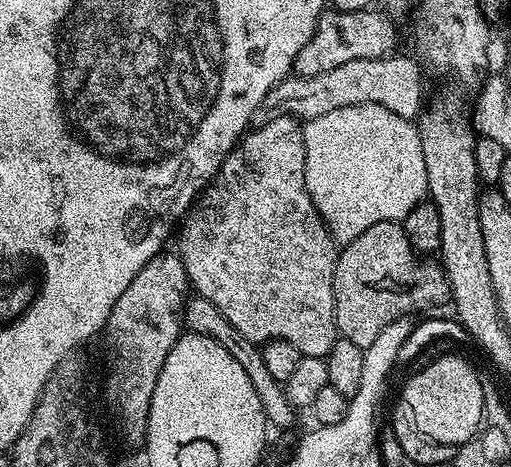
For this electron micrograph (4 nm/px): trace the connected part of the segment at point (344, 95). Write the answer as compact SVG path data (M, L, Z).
M398 55L356 58L352 62L344 62L344 66L336 66L336 70L328 70L328 74L307 77L291 74L266 95L265 111L280 116L292 116L299 122L305 122L320 118L320 114L340 110L344 106L375 104L384 106L384 110L400 114L405 120L414 120L427 103L426 80L422 77L424 68L413 55Z

